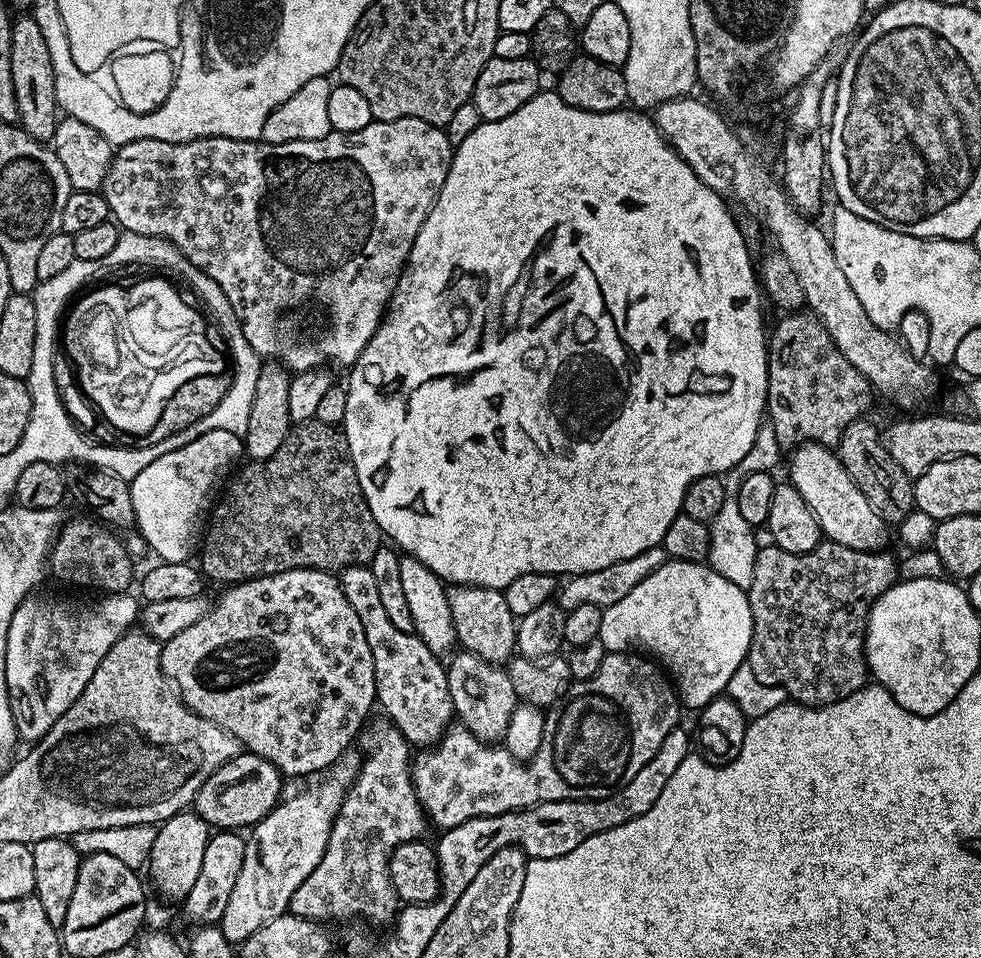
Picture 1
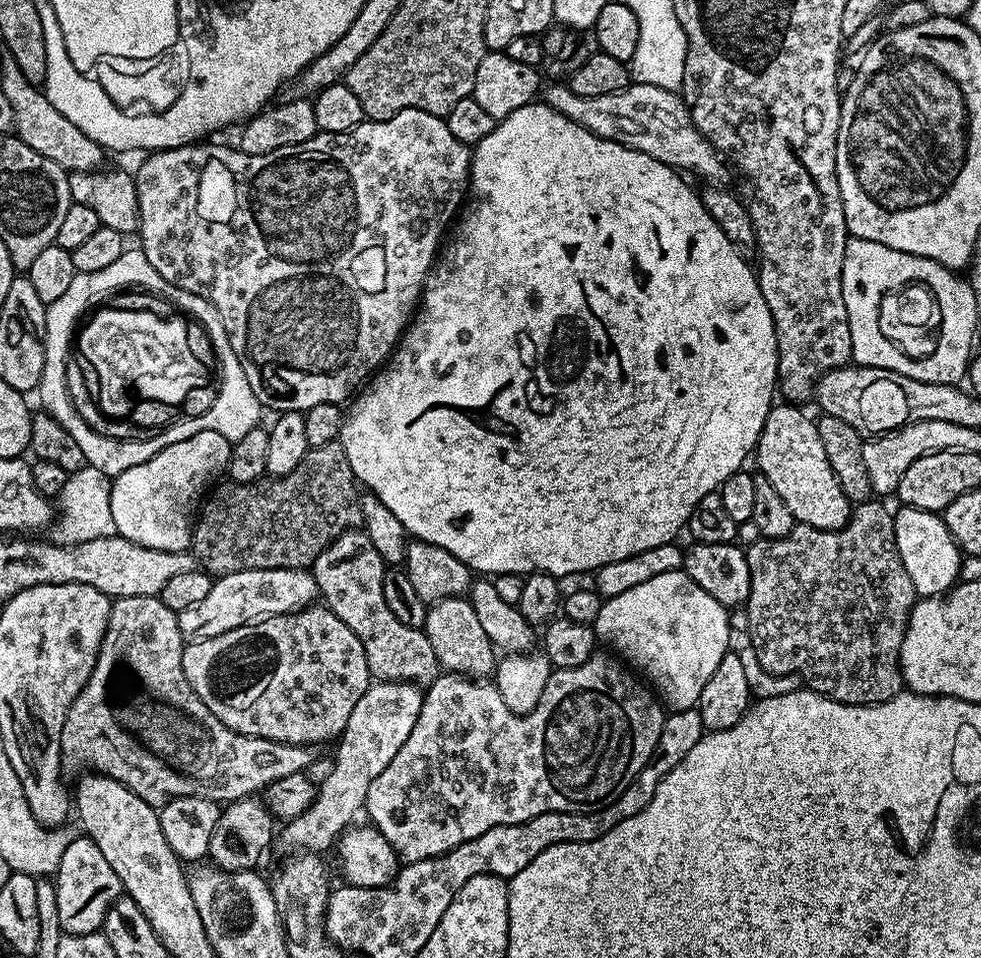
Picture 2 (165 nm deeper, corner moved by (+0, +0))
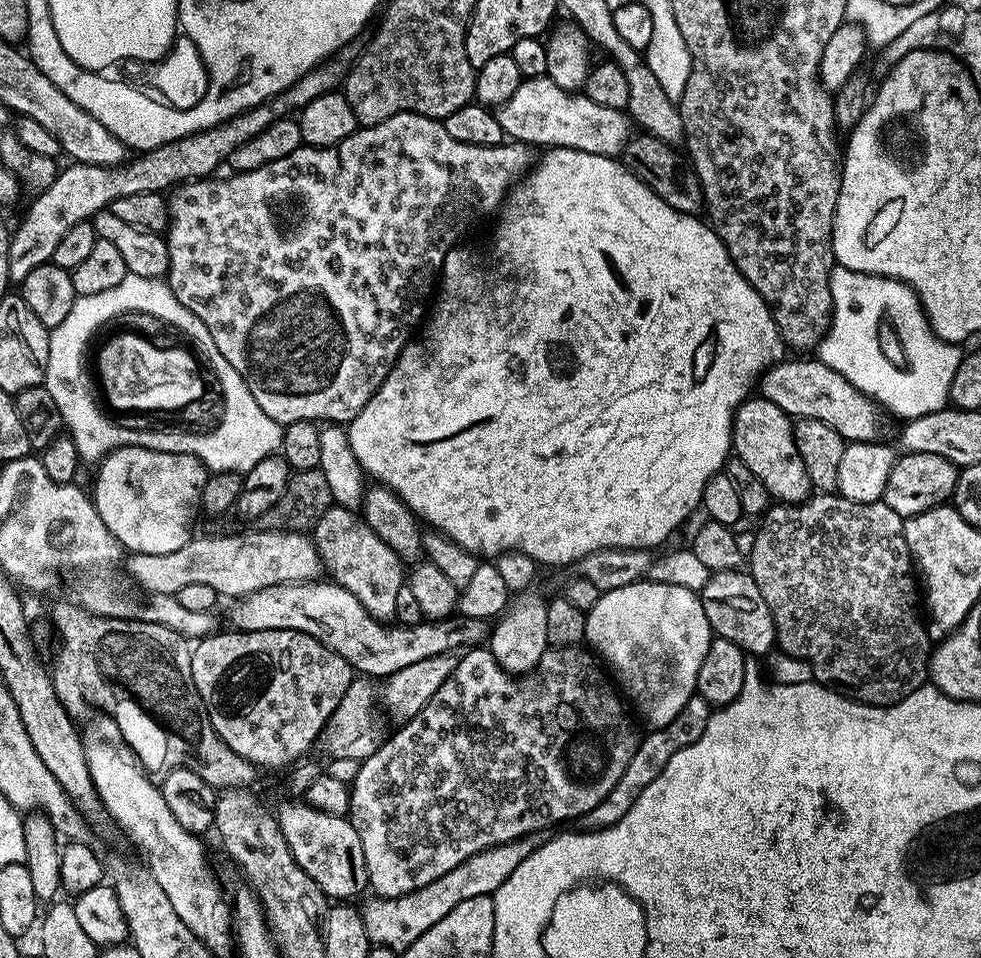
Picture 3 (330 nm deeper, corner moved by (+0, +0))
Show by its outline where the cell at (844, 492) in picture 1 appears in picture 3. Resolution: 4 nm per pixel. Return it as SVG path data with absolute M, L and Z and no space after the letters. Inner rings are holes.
M755 398L737 403L736 411L730 420L730 444L735 459L750 466L754 478L766 486L769 497L781 504L801 504L813 491L806 466L796 449L796 440L792 436L793 417L788 416L774 402Z

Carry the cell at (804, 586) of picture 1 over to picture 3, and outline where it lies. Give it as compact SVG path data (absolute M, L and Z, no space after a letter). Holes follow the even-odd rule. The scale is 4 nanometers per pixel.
M812 494L801 504L773 503L764 513L762 520L765 524L755 529L750 540L752 552L750 548L746 560L749 565L752 563L750 574L758 590L762 590L762 598L766 598L766 606L770 606L779 651L794 658L804 659L812 668L812 679L815 683L825 684L833 692L838 692L850 700L857 700L860 704L874 704L877 708L886 708L889 704L896 704L902 698L914 694L914 690L921 688L930 676L930 637L925 617L922 615L922 600L918 595L914 561L908 553L904 537L905 517L894 514L894 510L890 510L890 506L886 506L880 500L854 502L839 494Z

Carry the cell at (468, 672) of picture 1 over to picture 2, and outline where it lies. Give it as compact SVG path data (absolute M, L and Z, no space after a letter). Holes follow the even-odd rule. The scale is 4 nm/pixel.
M451 596L427 605L422 631L430 638L430 646L434 646L434 654L445 673L463 674L469 678L488 678L495 673L497 649L493 648L486 630L478 623L474 606L464 596Z

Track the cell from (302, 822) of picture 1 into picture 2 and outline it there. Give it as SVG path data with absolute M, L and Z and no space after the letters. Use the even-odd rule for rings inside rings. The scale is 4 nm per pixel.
M407 680L369 683L366 694L358 698L358 706L354 706L354 714L350 714L350 722L346 722L346 730L335 745L336 765L330 778L318 785L312 805L301 816L283 825L284 840L292 850L324 854L331 844L333 847L337 843L341 833L351 825L348 823L359 812L361 815L374 778L378 778L378 774L394 762L394 754L398 754L398 750L402 750L402 742L410 738L410 730L414 730L414 722L418 722L423 701L424 692Z

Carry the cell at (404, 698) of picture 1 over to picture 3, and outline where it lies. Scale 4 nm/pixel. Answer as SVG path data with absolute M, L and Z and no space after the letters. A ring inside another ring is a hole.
M333 506L318 518L310 535L315 544L320 561L335 583L341 584L369 614L378 621L388 622L396 615L398 590L406 587L406 564L382 538L378 538L367 527L359 515L351 508Z

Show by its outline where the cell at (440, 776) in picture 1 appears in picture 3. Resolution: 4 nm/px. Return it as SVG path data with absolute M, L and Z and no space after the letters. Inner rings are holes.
M580 646L549 647L548 651L542 654L536 668L523 674L508 673L487 647L469 647L460 656L454 674L450 674L450 678L446 678L446 682L438 686L438 694L434 694L434 698L426 702L424 709L413 720L401 723L397 727L400 729L393 736L391 733L390 738L385 739L384 745L377 752L362 761L357 770L356 780L350 785L352 793L350 819L358 838L362 838L368 888L375 895L384 896L387 900L405 896L434 882L434 878L442 878L442 874L454 870L454 866L466 862L466 858L482 850L511 840L521 840L524 836L543 833L543 828L548 828L551 824L560 824L563 820L572 820L575 816L576 819L582 818L587 812L594 810L594 806L601 804L610 794L610 790L614 790L618 778L622 778L626 766L630 766L630 758L634 758L634 750L641 741L641 737L636 736L636 728L632 725L631 718L628 717L629 709L621 693L614 687L611 679L608 681L604 677L603 671L605 672L605 669L598 663L597 657Z

